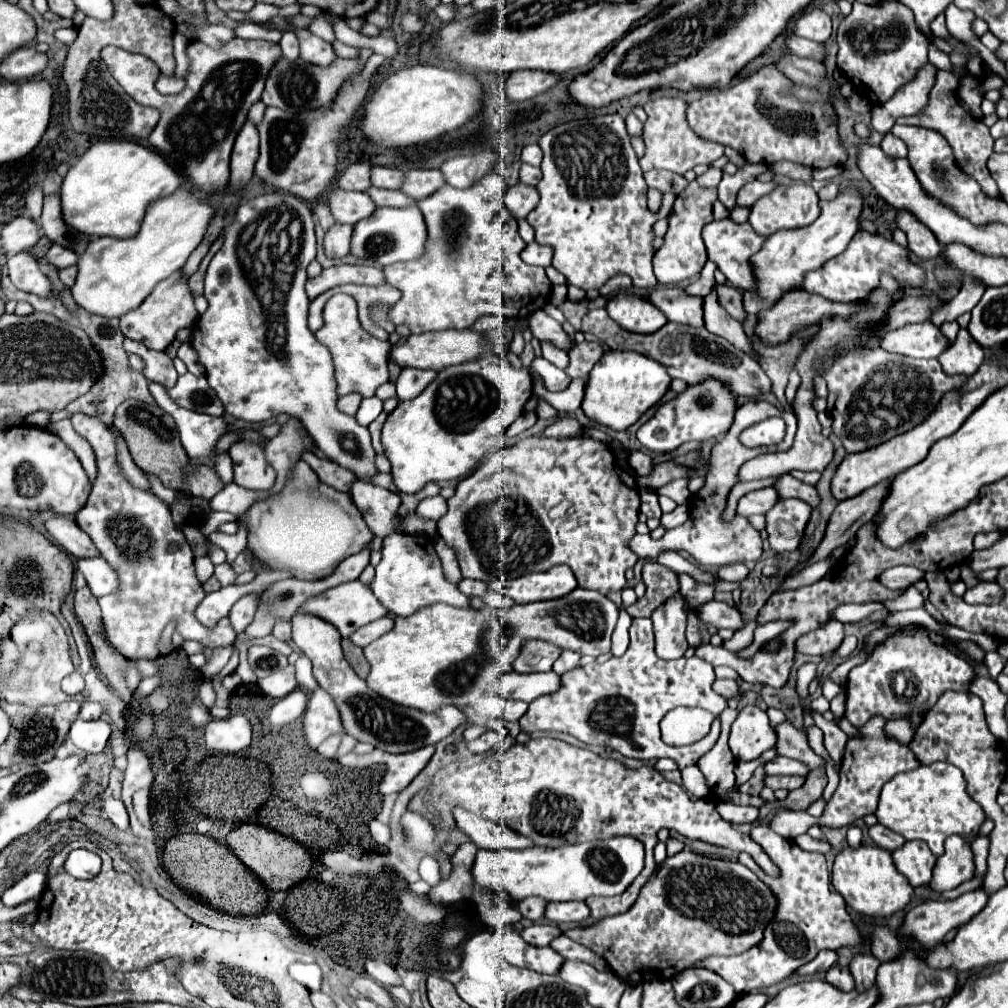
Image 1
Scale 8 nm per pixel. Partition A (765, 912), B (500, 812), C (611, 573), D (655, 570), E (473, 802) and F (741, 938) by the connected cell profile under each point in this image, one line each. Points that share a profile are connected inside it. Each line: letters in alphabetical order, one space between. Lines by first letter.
A F
B E
C
D

